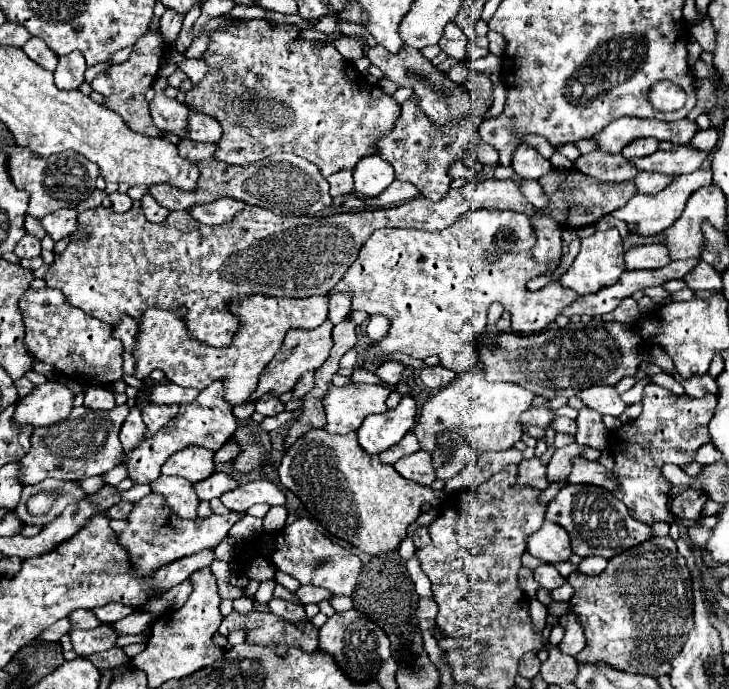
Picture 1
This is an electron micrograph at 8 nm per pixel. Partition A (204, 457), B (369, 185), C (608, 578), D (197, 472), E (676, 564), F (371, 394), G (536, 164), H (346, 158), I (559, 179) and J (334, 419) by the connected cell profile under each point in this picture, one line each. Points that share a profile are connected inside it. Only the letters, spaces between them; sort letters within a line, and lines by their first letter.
A D
B
C E
F J
G
H
I

